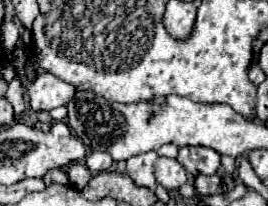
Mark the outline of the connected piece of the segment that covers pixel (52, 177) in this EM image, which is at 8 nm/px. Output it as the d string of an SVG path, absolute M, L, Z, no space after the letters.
M59 168L48 171L43 177L43 180L46 187L52 185L53 183L60 185L70 185L66 171Z

